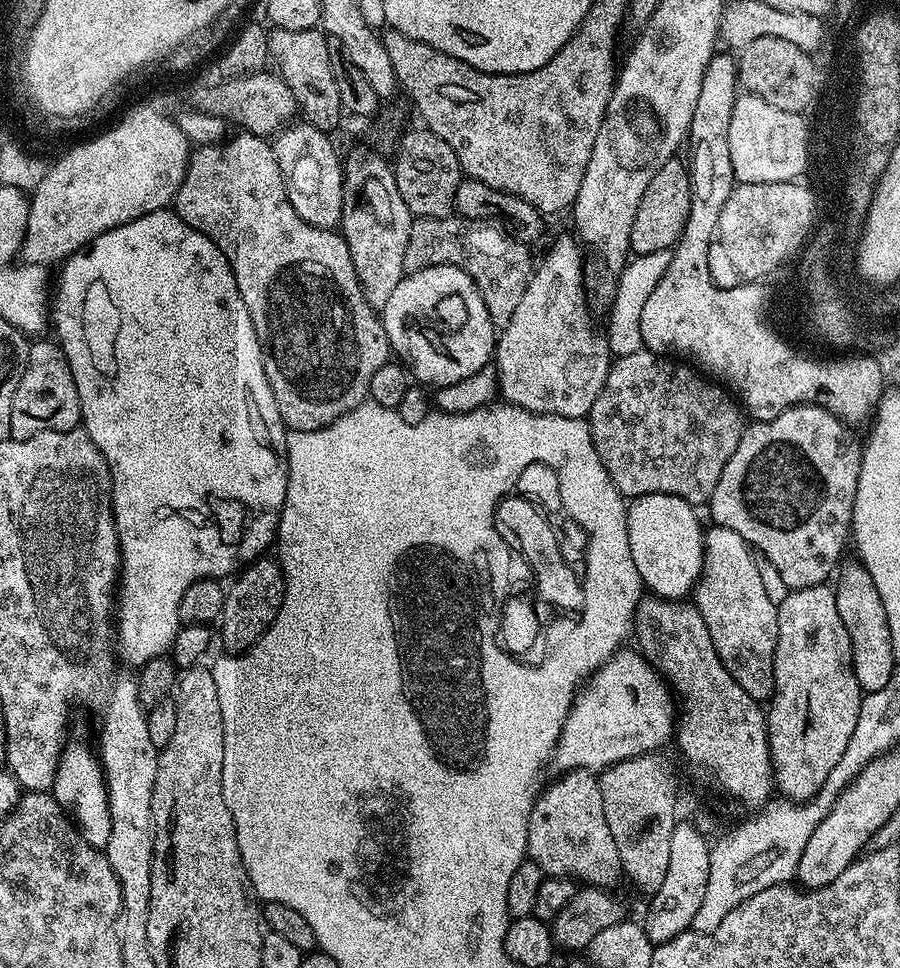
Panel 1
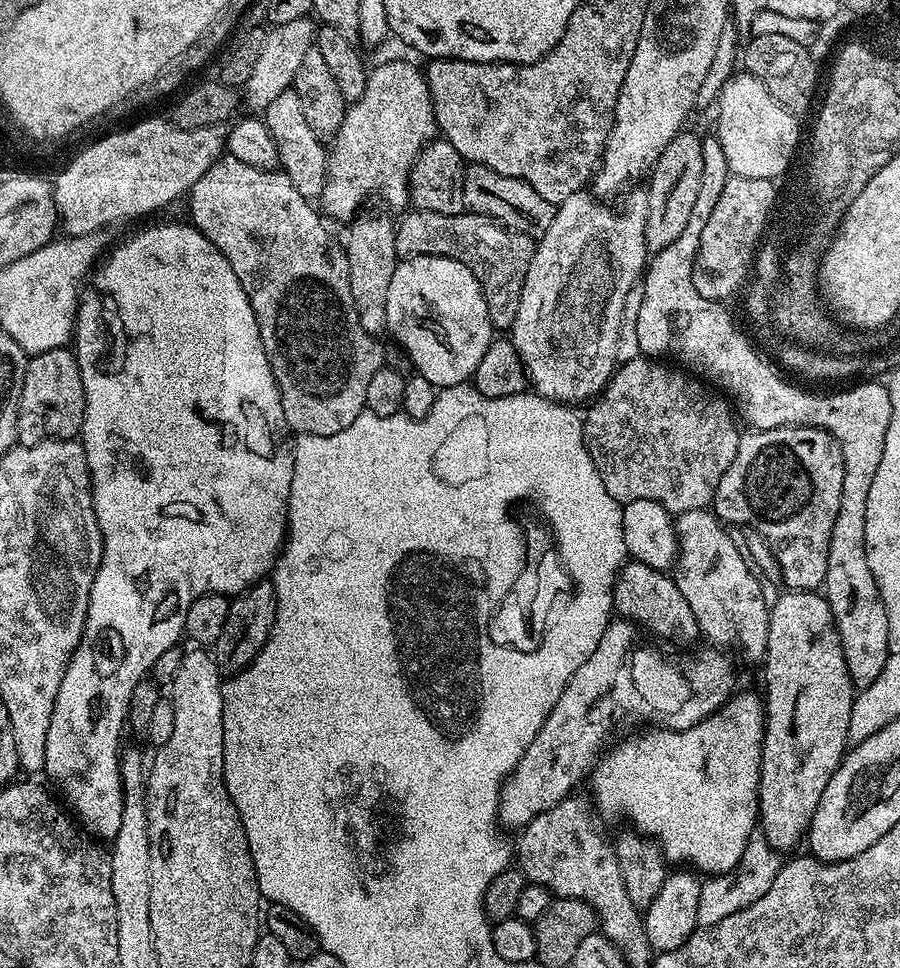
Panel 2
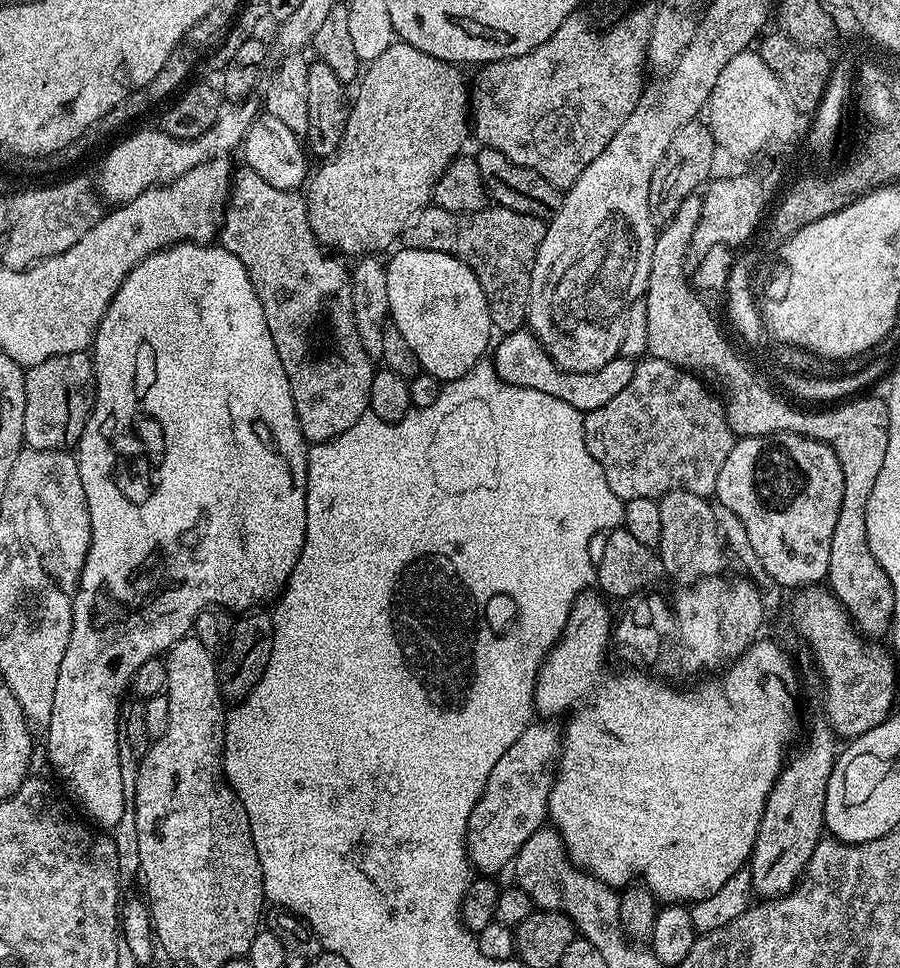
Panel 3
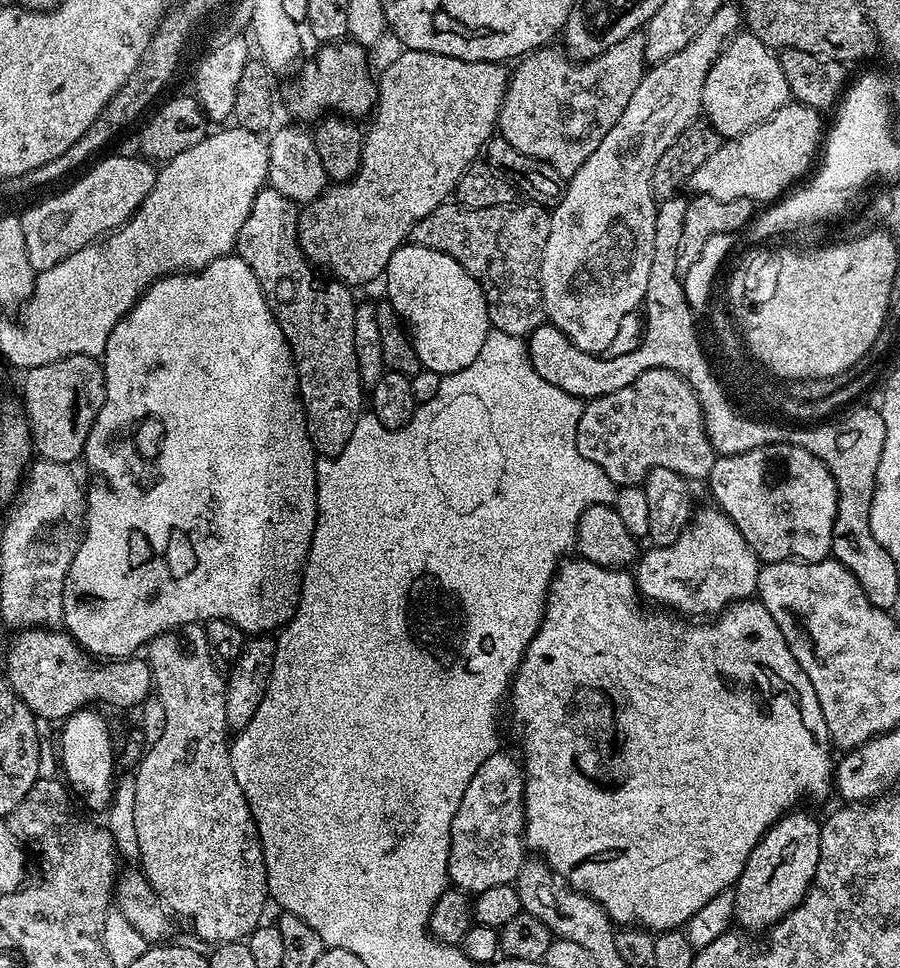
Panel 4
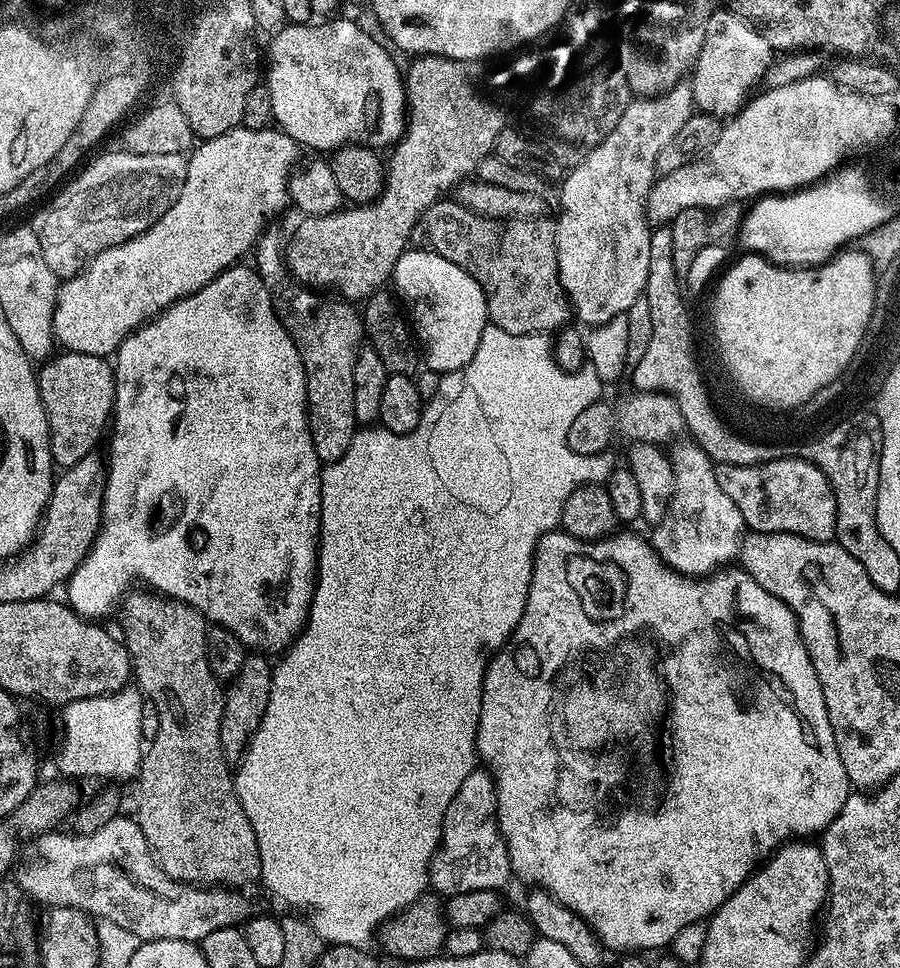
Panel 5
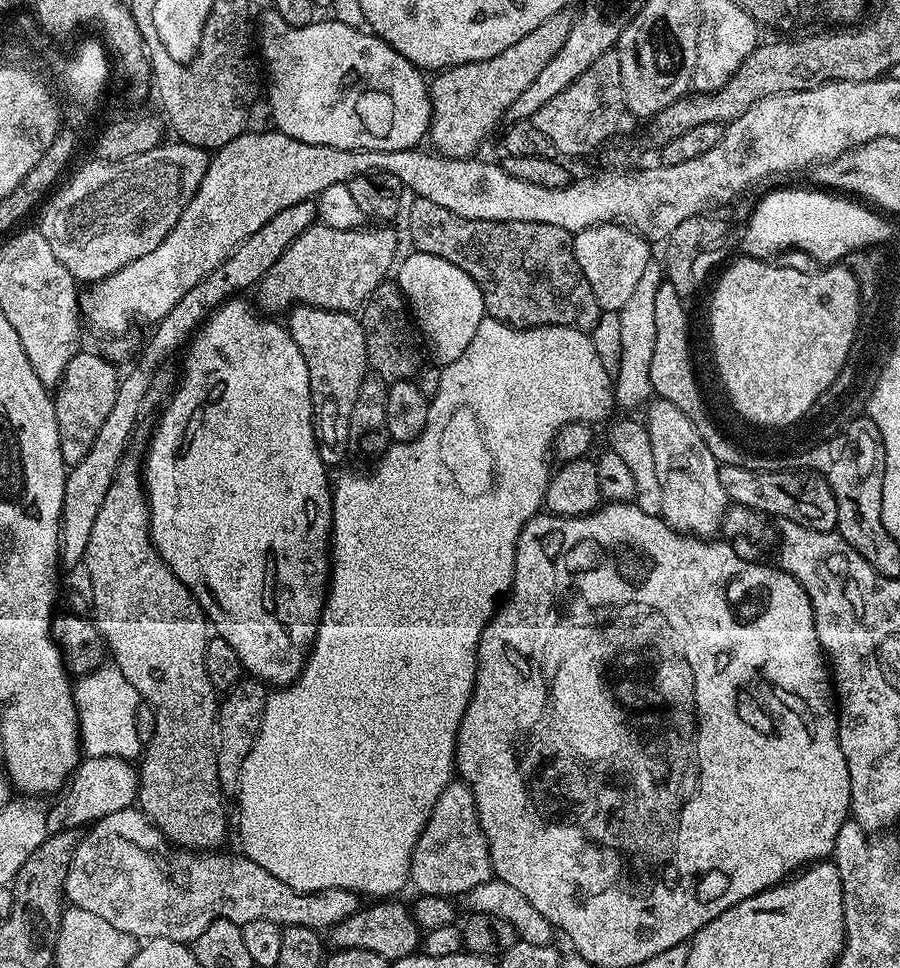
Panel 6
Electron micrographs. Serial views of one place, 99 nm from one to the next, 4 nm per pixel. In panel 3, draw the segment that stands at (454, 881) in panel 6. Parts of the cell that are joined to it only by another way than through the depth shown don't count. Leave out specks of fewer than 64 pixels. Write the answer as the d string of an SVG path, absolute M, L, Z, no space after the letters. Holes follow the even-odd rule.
M533 722L527 730L494 762L484 793L478 798L468 819L466 843L468 858L480 874L496 874L515 861L522 842L538 829L545 827L548 799L556 781L558 761L562 751L562 732L552 722Z

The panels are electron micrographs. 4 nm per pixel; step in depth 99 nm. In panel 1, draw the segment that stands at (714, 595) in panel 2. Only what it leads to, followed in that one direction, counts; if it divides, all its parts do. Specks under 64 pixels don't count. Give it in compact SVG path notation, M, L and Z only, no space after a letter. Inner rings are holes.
M721 524L709 527L704 534L704 565L700 579L696 581L694 603L702 614L702 622L706 622L706 630L710 630L710 638L714 638L714 650L718 658L722 658L722 666L730 670L730 678L734 678L734 682L738 682L738 686L742 686L750 698L764 702L776 687L774 654L778 646L778 604L775 599L772 601L755 559L753 549L742 538L742 534L734 534L734 530L726 530L726 526Z

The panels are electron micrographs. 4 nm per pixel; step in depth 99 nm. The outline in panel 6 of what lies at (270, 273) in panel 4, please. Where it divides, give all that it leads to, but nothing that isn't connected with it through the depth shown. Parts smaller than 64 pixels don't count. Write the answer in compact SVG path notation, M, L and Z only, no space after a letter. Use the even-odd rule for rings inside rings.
M297 304L287 316L287 330L294 338L294 346L302 350L306 358L306 370L310 374L312 425L318 446L318 458L322 458L326 466L340 464L344 455L350 452L350 410L354 410L358 386L362 386L364 377L370 372L366 334L359 319L351 312Z

